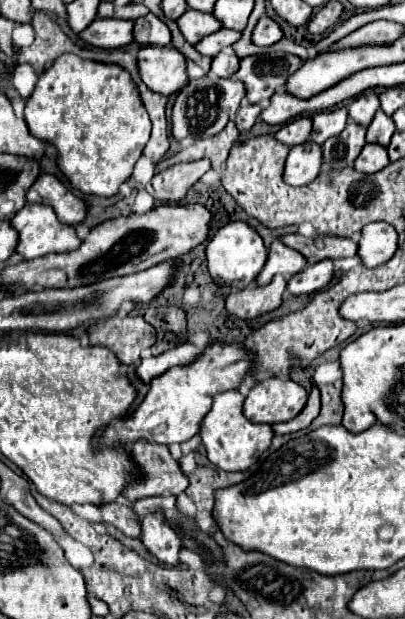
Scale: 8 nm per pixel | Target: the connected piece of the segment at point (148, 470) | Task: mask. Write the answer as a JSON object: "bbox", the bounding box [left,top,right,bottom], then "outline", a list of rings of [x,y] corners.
{"bbox":[122,441,190,499],"outline":[[[136,441],[130,451],[146,479],[130,483],[122,493],[126,499],[142,499],[160,495],[164,491],[170,491],[176,497],[178,493],[186,491],[186,485],[190,481],[186,481],[186,473],[180,469],[180,463],[172,457],[166,445]]]}

